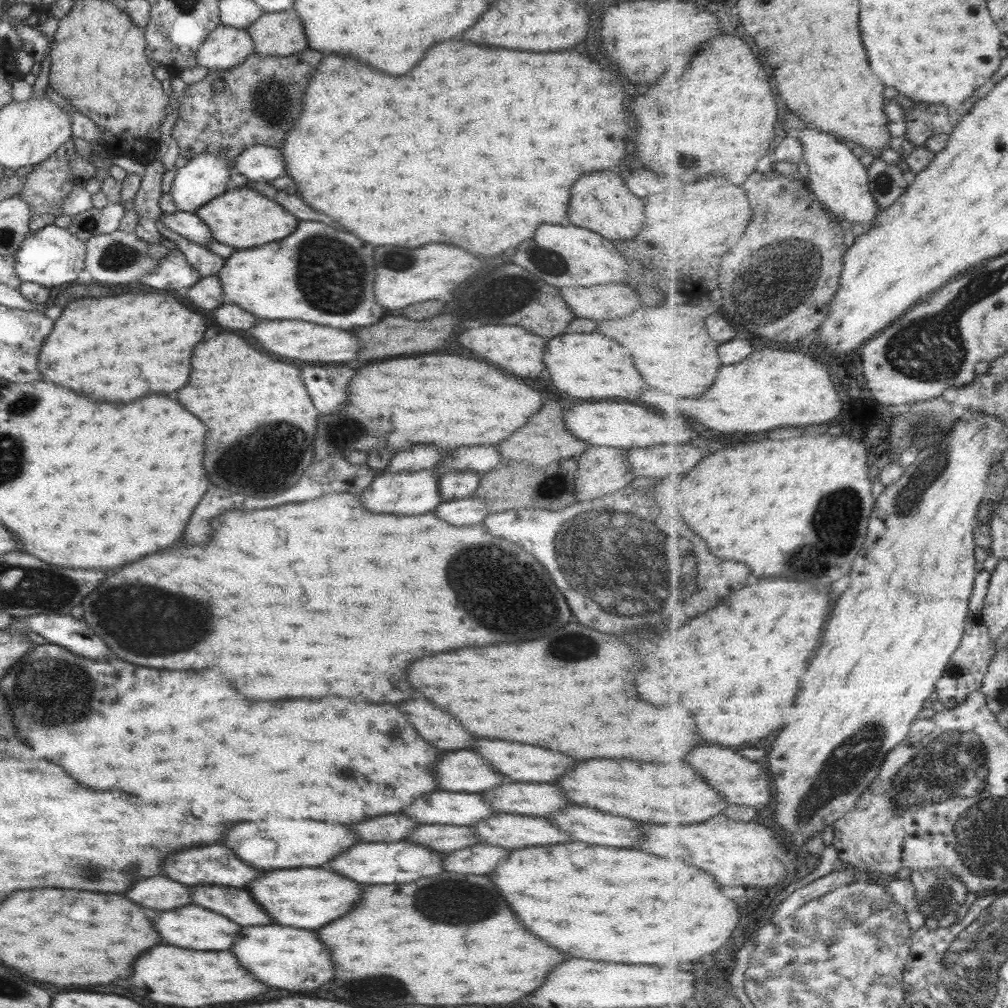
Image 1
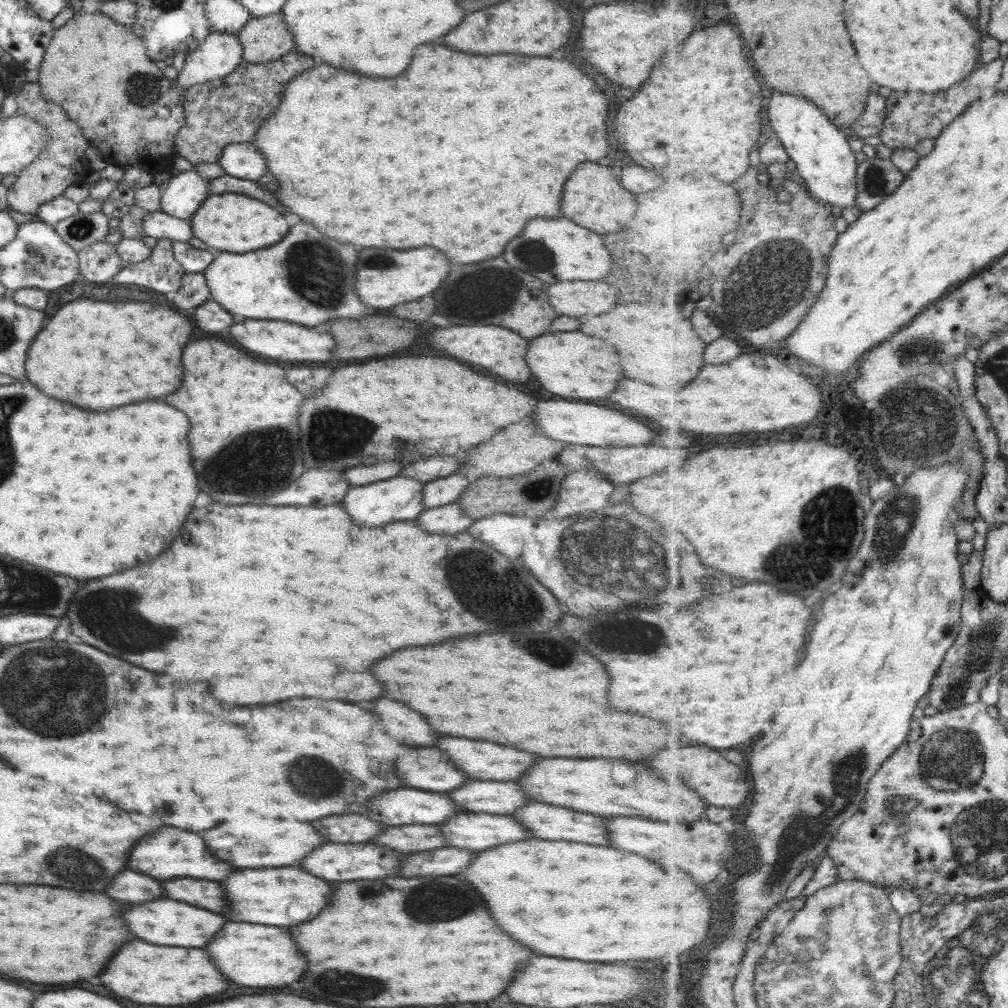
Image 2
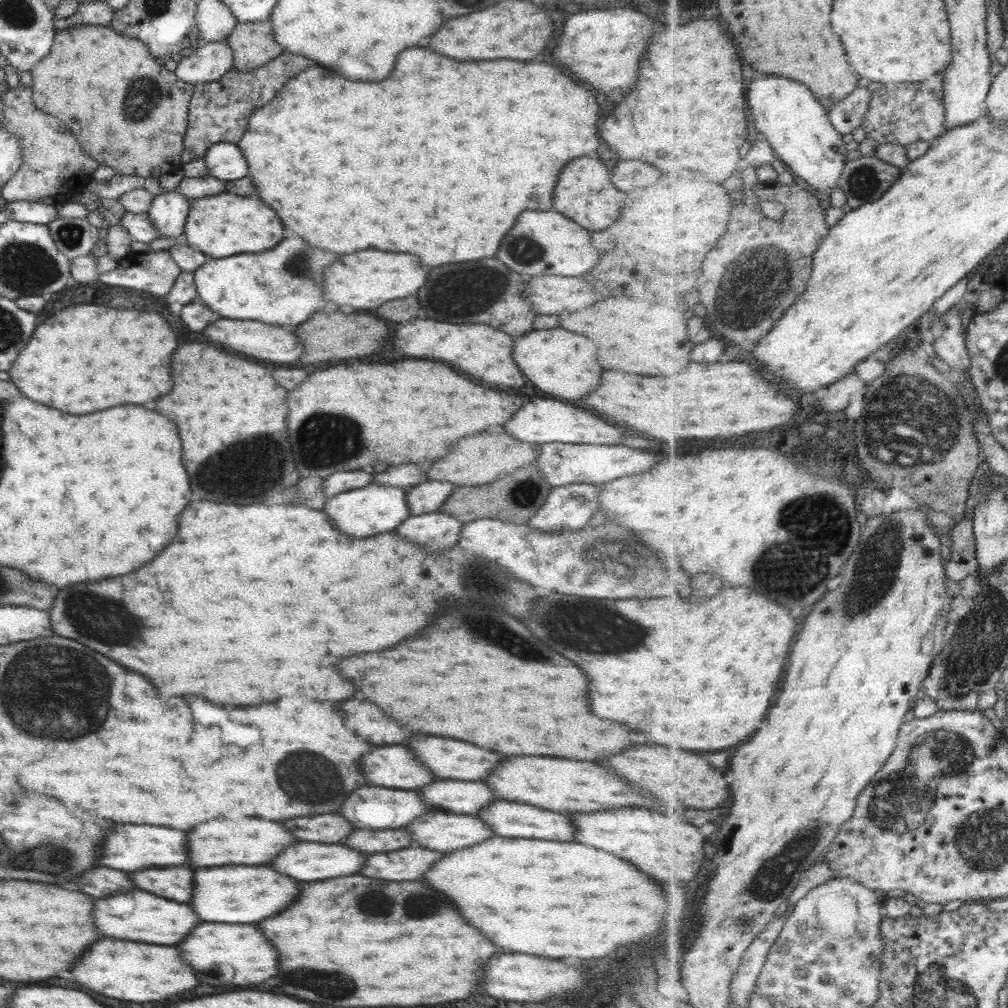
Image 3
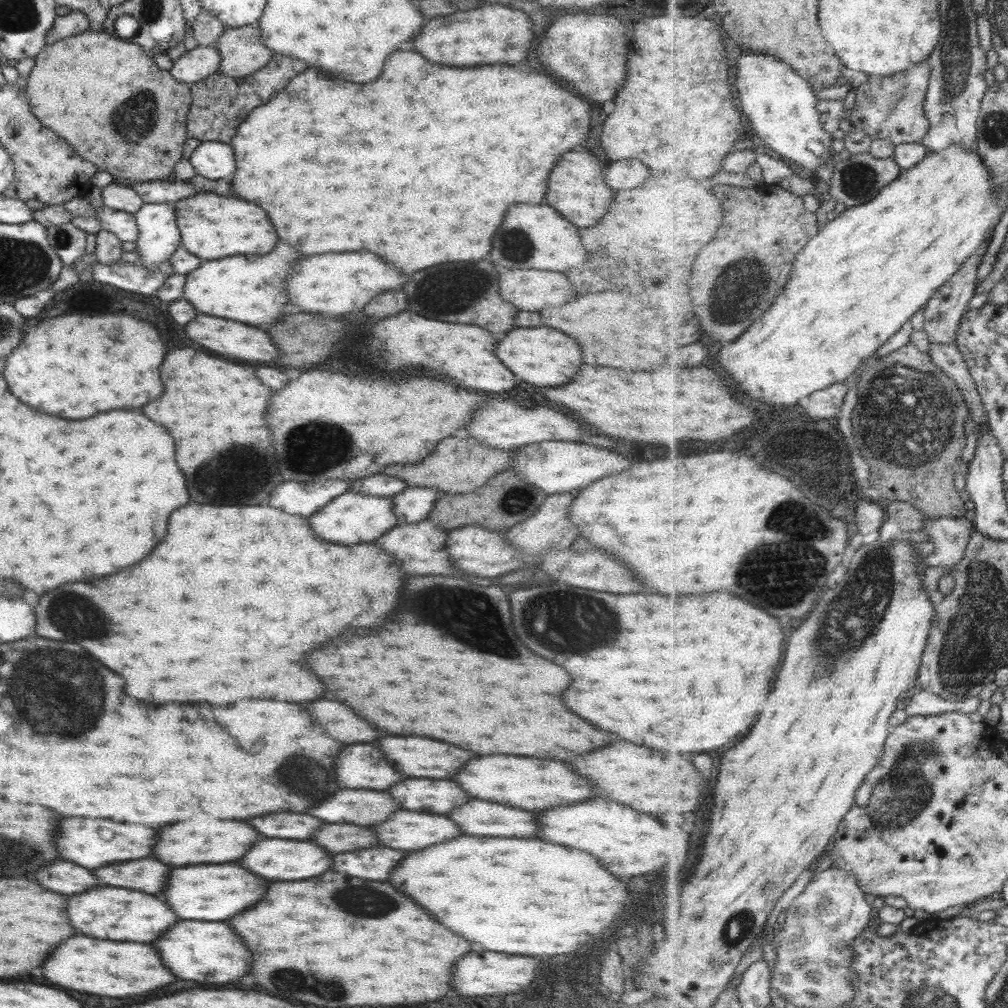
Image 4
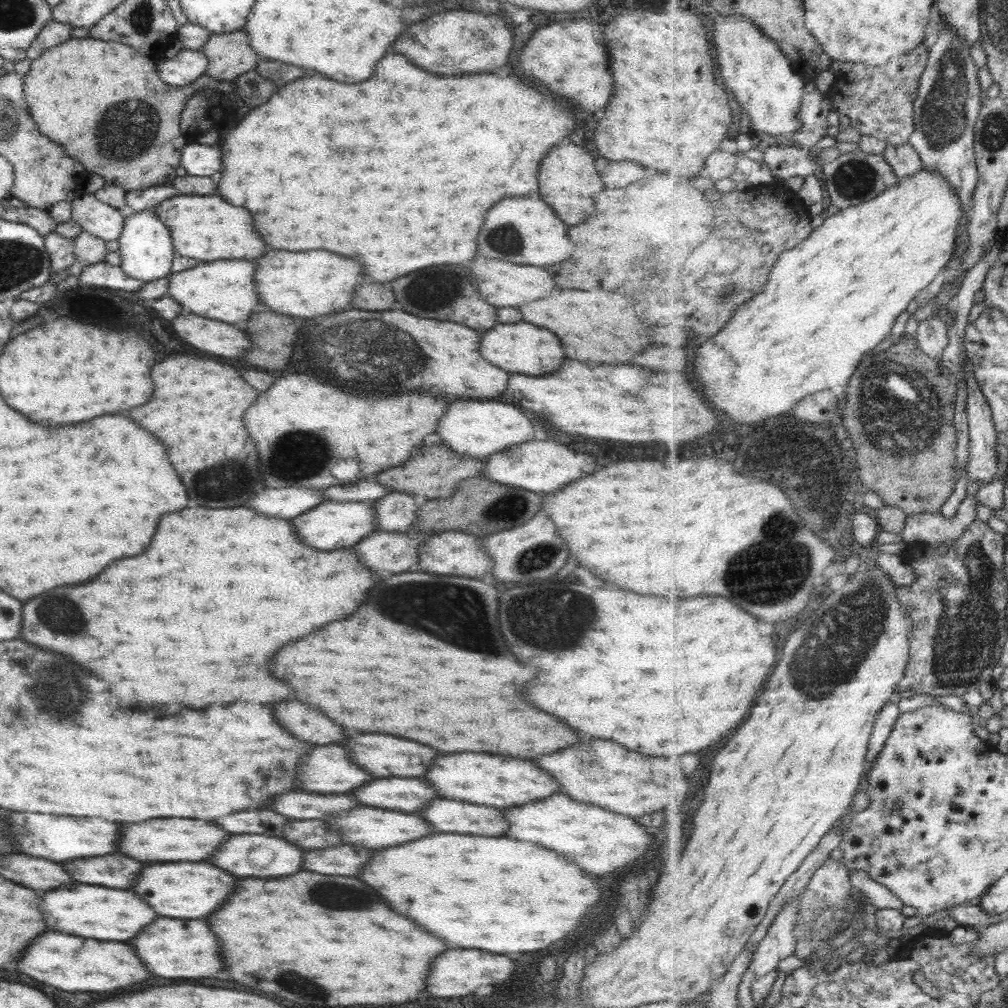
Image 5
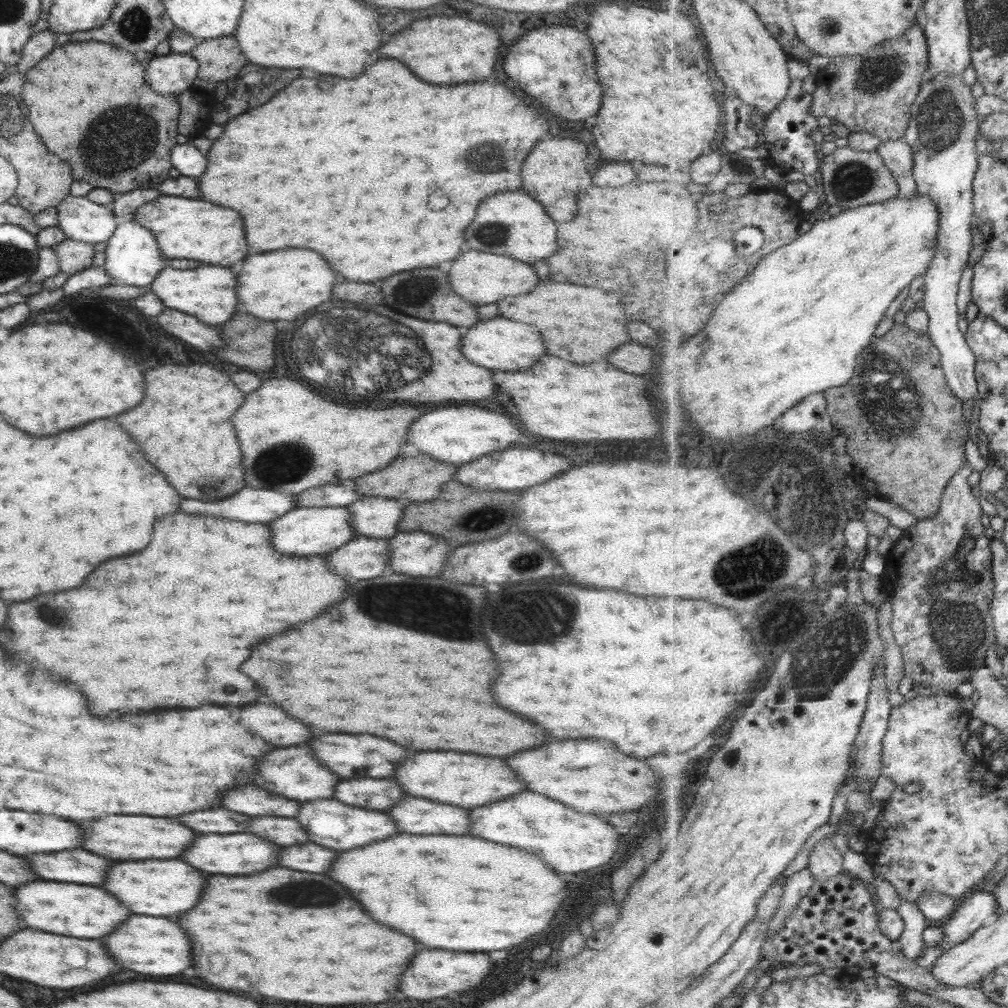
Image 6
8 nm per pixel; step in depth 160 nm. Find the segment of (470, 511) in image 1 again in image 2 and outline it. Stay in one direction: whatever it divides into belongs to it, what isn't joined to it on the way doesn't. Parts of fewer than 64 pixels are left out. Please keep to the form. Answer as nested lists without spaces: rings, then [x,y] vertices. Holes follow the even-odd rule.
[[[456,502],[437,508],[423,509],[413,521],[419,530],[424,530],[427,534],[445,535],[463,532],[473,522],[462,513]]]

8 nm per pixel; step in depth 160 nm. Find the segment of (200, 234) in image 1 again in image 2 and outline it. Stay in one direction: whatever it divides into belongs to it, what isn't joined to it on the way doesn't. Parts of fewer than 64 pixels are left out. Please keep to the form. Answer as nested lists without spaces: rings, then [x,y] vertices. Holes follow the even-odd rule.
[[[160,210],[143,213],[141,228],[144,236],[155,240],[167,239],[172,242],[186,242],[192,237],[191,227],[187,220],[173,218]]]

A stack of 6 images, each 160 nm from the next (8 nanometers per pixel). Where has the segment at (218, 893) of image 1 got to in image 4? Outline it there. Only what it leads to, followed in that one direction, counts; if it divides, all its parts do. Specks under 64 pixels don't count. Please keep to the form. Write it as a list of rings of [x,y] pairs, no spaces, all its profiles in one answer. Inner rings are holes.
[[[153,858],[129,860],[121,864],[101,866],[99,870],[97,868],[91,870],[91,874],[105,886],[123,886],[145,894],[157,894],[165,884],[167,872],[169,872],[169,866]]]

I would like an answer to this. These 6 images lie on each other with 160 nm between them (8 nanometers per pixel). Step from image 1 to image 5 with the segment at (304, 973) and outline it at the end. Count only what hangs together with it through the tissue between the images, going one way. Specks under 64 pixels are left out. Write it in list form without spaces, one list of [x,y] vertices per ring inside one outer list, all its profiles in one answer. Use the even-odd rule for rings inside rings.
[[[155,918],[149,926],[143,926],[143,930],[139,930],[139,934],[135,934],[127,944],[135,950],[135,956],[143,962],[145,970],[151,972],[153,976],[161,976],[161,978],[183,978],[183,976],[185,978],[207,978],[207,976],[211,976],[211,974],[215,974],[215,972],[221,970],[217,940],[209,932],[207,924],[201,922],[201,920]]]

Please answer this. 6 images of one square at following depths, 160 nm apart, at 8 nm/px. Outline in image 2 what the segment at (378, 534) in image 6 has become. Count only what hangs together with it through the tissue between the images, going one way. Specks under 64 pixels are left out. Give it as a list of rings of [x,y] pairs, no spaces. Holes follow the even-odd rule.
[[[453,472],[446,477],[422,483],[423,508],[431,509],[453,503],[470,480],[461,473]]]

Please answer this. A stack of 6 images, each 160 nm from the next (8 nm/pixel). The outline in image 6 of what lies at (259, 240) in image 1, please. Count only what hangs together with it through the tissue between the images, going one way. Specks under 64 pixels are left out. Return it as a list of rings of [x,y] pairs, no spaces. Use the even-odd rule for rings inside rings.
[[[159,195],[155,200],[138,206],[131,215],[139,226],[151,233],[159,252],[168,260],[185,258],[198,260],[202,264],[229,266],[235,260],[243,260],[243,256],[247,254],[243,224],[239,214],[233,210],[201,200]]]

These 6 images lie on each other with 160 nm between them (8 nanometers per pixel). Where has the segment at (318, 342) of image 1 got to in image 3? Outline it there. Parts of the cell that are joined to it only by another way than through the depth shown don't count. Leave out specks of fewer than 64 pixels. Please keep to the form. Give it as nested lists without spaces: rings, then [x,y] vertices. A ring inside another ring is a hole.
[[[231,319],[215,320],[211,324],[207,324],[203,328],[203,336],[207,342],[211,342],[215,348],[229,348],[235,352],[241,352],[245,356],[251,358],[259,358],[259,360],[267,360],[267,362],[275,362],[275,364],[283,364],[283,362],[293,362],[297,360],[302,353],[302,344],[298,338],[288,328],[277,325],[261,324],[257,321],[235,321]]]

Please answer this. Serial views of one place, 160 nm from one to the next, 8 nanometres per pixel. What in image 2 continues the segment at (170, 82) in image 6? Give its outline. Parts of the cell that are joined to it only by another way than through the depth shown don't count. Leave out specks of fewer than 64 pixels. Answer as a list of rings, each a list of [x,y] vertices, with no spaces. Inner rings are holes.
[[[210,32],[200,45],[185,57],[183,67],[178,72],[176,82],[185,92],[190,86],[203,84],[217,78],[223,78],[235,70],[243,61],[243,50],[236,35]]]

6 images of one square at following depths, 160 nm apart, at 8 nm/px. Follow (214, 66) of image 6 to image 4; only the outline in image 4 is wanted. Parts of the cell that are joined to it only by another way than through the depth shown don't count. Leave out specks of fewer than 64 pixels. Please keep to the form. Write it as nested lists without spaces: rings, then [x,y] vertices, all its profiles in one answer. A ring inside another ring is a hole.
[[[257,24],[223,29],[214,48],[221,58],[216,71],[229,78],[244,78],[265,66],[273,56],[261,42]]]

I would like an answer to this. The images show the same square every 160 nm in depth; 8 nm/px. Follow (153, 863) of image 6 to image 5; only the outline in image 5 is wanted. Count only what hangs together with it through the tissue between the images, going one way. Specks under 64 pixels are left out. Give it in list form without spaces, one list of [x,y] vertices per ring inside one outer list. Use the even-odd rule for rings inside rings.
[[[171,862],[171,864],[149,864],[139,870],[135,884],[131,888],[143,902],[155,910],[157,916],[195,920],[207,916],[211,910],[221,906],[221,902],[233,890],[233,876],[207,862]]]

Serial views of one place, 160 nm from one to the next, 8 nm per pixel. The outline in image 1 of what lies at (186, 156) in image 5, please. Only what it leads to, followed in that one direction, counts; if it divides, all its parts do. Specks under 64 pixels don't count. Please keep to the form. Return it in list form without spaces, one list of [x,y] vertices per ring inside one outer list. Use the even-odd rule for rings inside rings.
[[[260,144],[245,147],[233,160],[234,171],[250,181],[269,182],[284,172],[278,148]]]

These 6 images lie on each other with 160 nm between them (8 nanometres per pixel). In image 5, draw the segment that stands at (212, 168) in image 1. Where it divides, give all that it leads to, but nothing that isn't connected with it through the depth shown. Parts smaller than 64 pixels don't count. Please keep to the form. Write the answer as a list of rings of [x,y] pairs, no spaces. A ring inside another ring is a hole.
[[[153,210],[124,212],[123,228],[117,240],[120,264],[118,267],[129,277],[142,282],[151,282],[168,276],[174,248],[167,227],[154,215]]]

